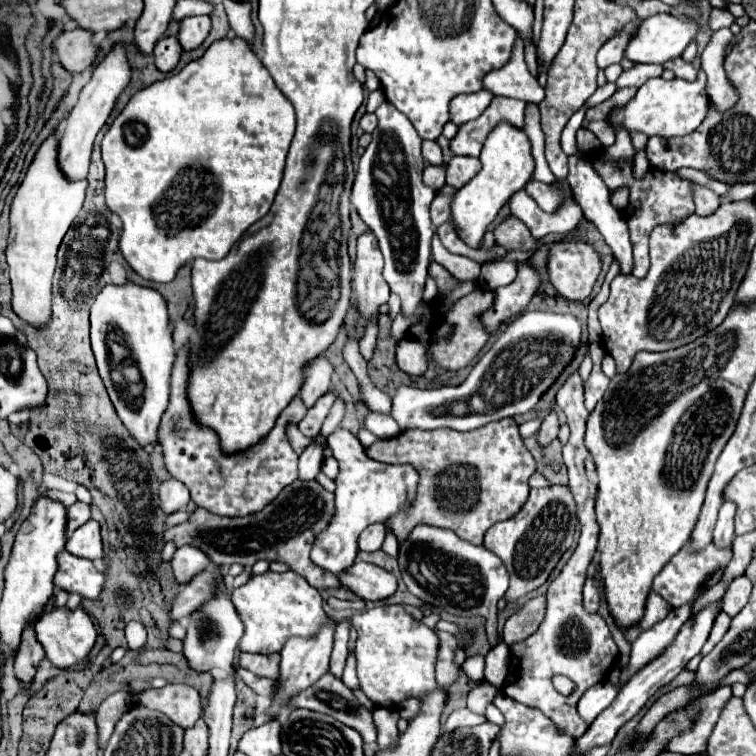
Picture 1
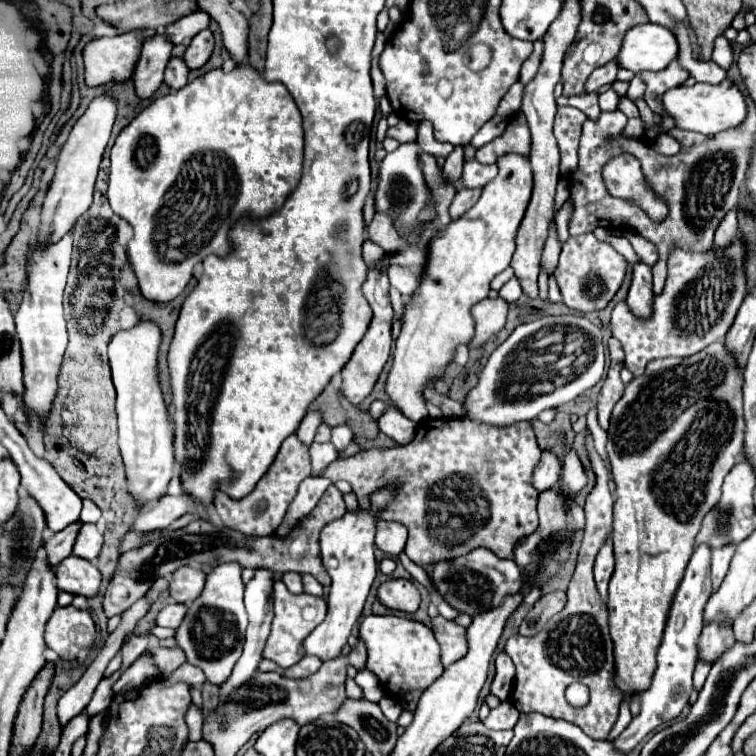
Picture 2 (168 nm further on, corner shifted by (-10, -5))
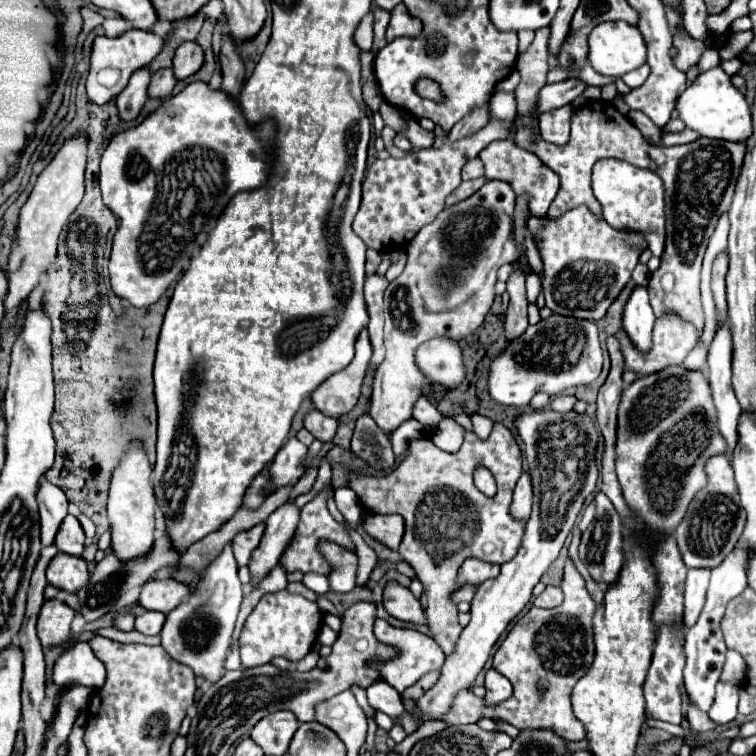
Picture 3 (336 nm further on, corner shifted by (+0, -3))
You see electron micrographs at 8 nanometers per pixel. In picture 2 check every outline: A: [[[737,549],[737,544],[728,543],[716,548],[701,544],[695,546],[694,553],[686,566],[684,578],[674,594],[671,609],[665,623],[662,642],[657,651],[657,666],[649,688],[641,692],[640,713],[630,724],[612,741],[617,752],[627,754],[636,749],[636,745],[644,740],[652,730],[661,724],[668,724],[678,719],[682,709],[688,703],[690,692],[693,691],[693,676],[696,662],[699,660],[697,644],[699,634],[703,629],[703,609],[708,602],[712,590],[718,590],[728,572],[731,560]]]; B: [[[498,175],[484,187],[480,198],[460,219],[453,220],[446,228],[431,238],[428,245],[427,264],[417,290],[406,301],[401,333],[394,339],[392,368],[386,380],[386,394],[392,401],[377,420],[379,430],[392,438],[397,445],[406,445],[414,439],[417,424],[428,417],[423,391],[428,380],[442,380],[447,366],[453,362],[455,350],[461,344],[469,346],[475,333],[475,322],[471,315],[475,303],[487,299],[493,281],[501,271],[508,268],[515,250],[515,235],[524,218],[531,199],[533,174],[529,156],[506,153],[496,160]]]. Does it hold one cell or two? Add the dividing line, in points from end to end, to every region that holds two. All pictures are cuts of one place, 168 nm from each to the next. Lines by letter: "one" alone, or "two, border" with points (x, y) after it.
A: two, border (713, 550), (710, 555), (709, 569), (710, 587), (712, 589)
B: two, border (391, 403), (404, 415), (416, 424)

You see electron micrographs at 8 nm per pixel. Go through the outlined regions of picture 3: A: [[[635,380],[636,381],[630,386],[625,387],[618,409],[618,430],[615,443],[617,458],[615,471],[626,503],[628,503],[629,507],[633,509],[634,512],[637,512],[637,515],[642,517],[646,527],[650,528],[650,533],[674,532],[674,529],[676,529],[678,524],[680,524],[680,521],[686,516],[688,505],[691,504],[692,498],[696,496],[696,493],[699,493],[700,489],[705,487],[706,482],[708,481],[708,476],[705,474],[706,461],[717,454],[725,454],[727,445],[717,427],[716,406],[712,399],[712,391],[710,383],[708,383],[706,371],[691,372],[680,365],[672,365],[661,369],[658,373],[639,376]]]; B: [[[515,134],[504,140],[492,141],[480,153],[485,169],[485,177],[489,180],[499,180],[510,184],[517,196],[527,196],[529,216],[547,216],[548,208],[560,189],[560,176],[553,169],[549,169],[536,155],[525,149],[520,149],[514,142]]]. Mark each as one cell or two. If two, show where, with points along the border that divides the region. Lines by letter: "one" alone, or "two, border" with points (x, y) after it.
A: one
B: one

